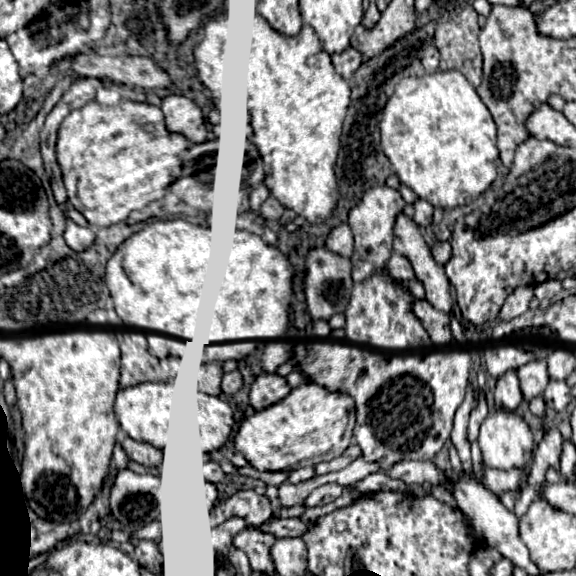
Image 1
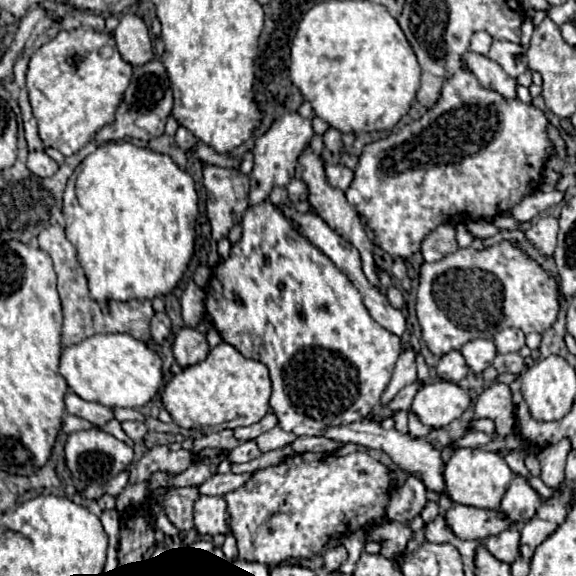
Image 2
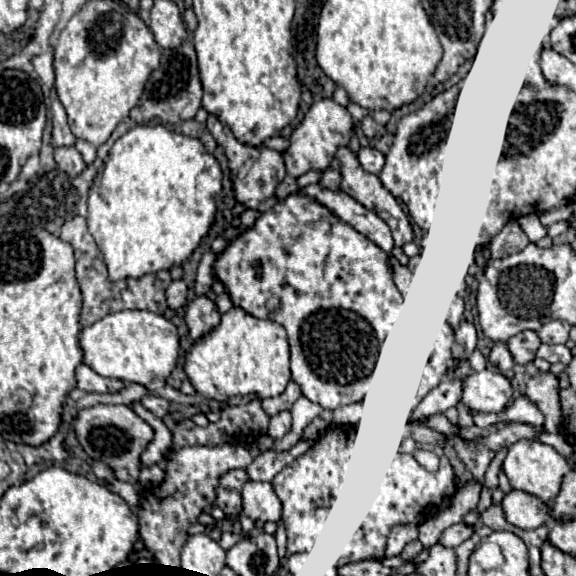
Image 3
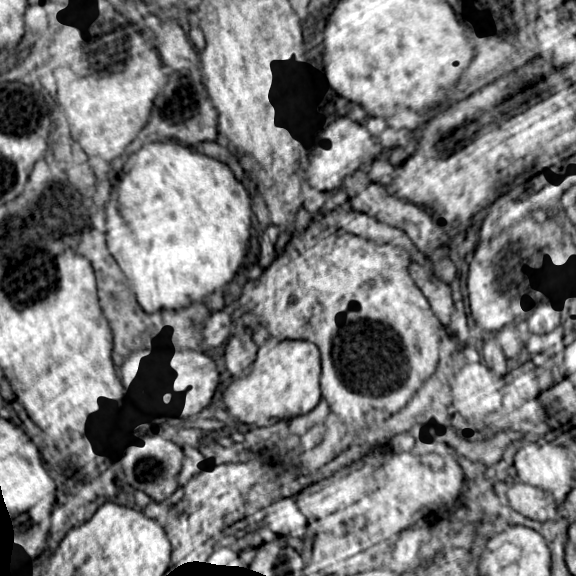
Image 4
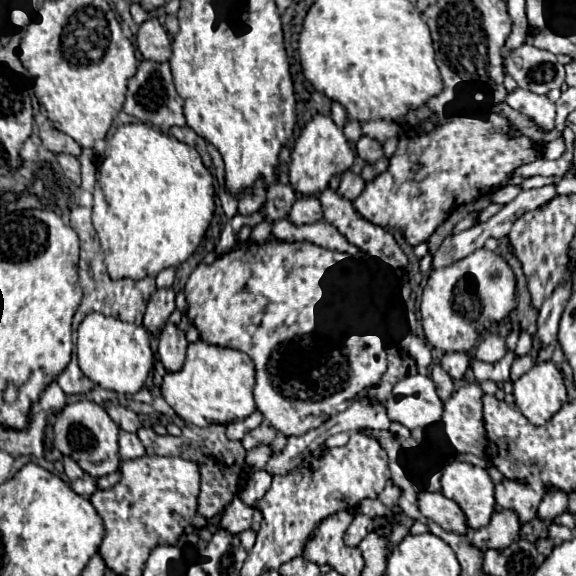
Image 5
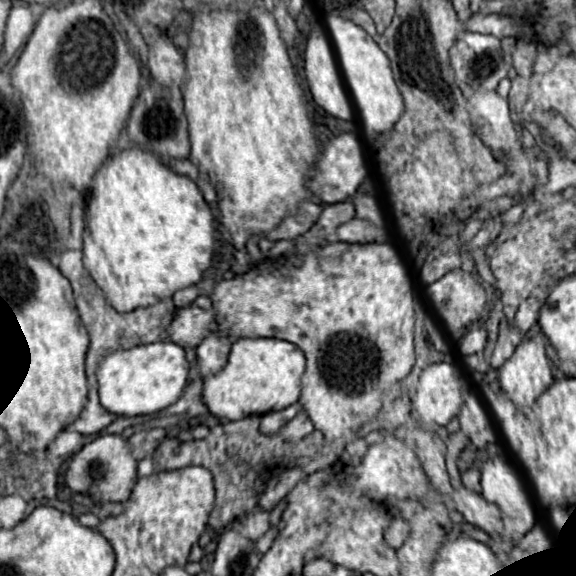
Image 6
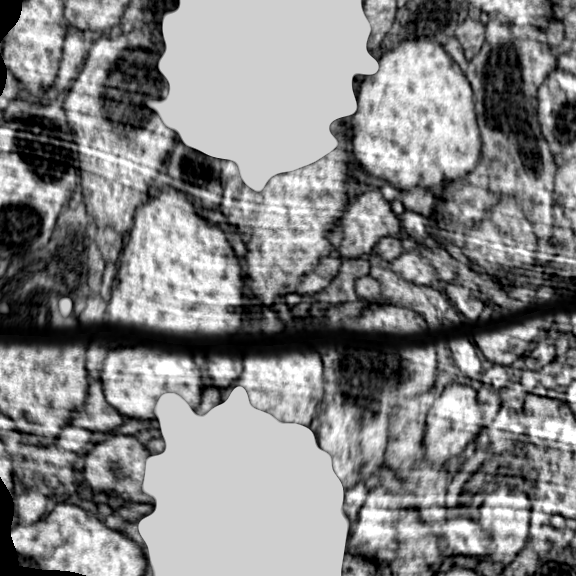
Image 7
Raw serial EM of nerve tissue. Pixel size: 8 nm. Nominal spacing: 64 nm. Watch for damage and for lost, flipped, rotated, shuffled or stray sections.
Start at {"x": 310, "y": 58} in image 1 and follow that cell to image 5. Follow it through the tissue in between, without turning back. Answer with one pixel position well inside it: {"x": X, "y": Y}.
{"x": 226, "y": 66}

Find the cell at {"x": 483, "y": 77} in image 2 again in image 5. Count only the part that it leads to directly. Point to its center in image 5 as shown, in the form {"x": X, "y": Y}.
{"x": 540, "y": 110}

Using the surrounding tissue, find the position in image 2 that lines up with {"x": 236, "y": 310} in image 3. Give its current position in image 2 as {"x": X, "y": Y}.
{"x": 222, "y": 350}

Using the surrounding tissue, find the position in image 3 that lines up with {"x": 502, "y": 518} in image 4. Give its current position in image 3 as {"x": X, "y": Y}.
{"x": 484, "y": 521}

